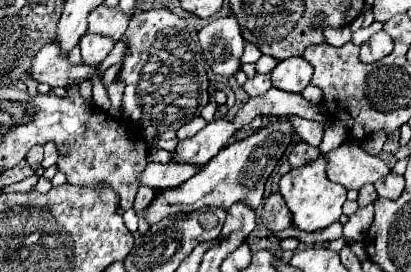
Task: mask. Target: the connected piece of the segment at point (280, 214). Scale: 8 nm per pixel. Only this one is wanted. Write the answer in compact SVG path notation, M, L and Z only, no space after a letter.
M272 193L264 201L262 209L262 223L270 231L282 231L286 227L292 227L292 213L288 211L284 199L280 199L280 193Z

